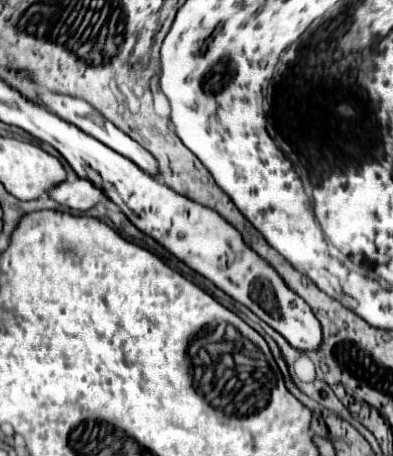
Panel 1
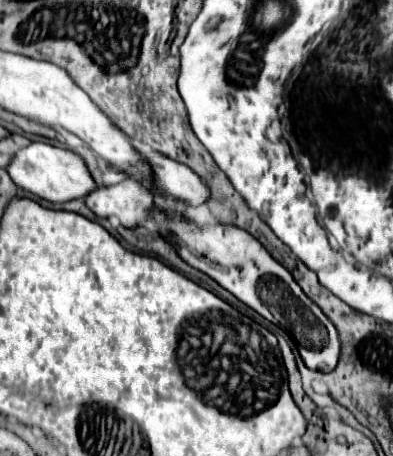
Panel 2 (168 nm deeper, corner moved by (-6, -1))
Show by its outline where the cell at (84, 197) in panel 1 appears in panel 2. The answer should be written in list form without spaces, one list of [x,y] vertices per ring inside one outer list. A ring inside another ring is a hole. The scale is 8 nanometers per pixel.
[[[132,179],[110,187],[98,187],[84,201],[98,217],[118,217],[126,229],[144,225],[152,217],[154,207],[152,195]]]

